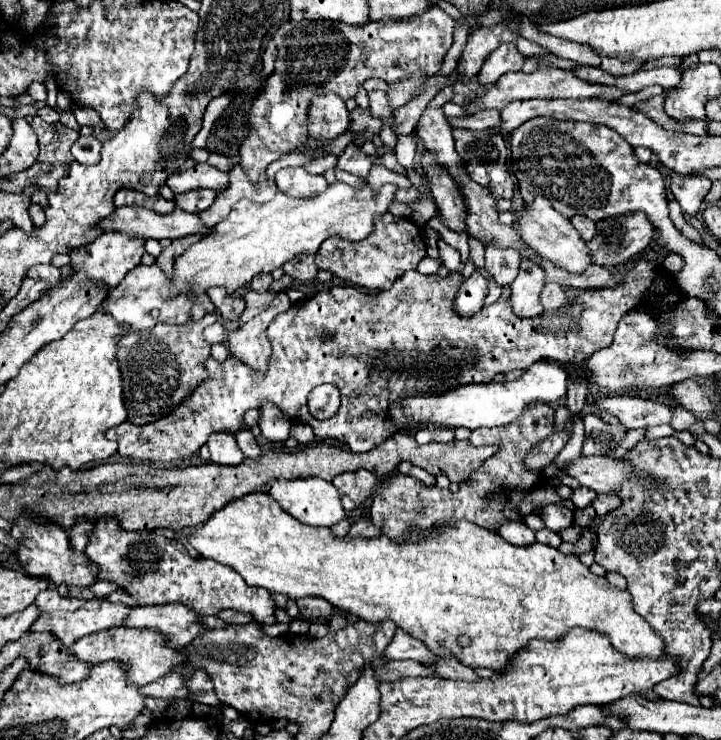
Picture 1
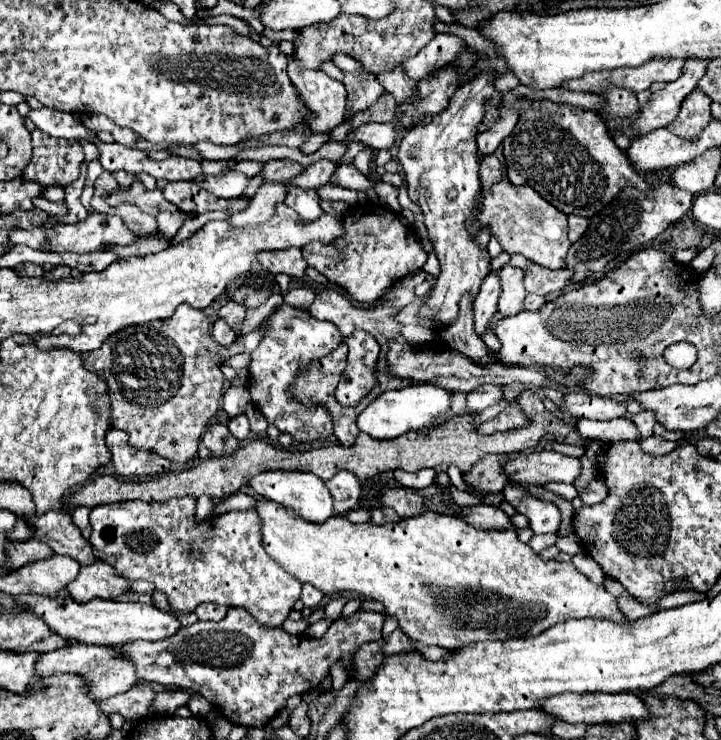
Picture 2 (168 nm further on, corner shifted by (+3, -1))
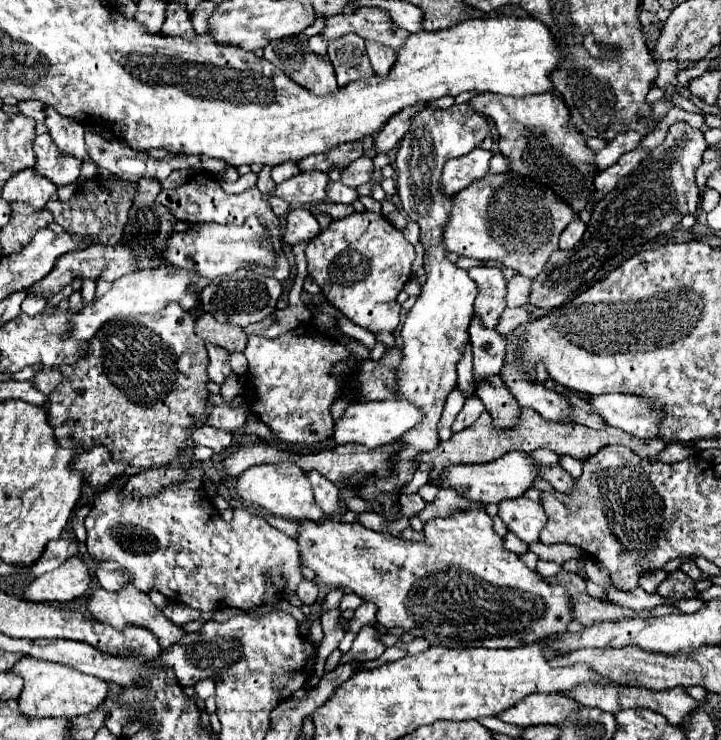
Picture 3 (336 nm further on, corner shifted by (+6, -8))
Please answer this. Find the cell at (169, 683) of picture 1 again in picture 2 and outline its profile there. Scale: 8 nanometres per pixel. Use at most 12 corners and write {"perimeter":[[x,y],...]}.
{"perimeter":[[137,684],[101,700],[105,712],[139,720],[153,704],[155,690]]}

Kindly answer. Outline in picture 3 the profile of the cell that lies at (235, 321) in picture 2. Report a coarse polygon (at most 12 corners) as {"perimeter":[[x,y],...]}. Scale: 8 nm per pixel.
{"perimeter":[[208,313],[196,319],[196,335],[228,351],[244,351],[242,327],[218,323]]}

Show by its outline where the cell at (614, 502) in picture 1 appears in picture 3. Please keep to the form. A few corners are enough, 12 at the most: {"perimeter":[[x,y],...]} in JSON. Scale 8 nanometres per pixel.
{"perimeter":[[562,465],[540,467],[540,477],[558,491],[572,491],[574,479]]}

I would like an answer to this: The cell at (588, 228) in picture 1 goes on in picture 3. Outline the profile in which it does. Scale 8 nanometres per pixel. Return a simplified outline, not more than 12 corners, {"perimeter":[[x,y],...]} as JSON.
{"perimeter":[[574,219],[560,235],[560,249],[572,249],[586,225]]}

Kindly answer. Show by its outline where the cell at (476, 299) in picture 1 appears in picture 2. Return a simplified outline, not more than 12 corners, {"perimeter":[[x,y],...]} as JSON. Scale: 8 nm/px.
{"perimeter":[[471,294],[459,300],[457,318],[441,328],[451,348],[487,362],[489,348],[475,332]]}

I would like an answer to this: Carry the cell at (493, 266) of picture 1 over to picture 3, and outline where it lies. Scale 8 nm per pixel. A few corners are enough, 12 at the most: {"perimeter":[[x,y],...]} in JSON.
{"perimeter":[[470,323],[474,385],[498,375],[506,339]]}

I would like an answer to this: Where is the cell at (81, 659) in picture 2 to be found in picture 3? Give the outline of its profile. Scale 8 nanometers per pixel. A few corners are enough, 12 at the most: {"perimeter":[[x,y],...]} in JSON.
{"perimeter":[[22,657],[18,705],[28,719],[76,717],[108,695],[106,681]]}

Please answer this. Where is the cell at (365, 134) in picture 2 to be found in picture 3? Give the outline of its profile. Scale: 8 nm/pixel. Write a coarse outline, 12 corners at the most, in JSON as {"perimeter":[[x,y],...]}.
{"perimeter":[[342,143],[298,161],[300,171],[344,169],[362,155],[362,143]]}

